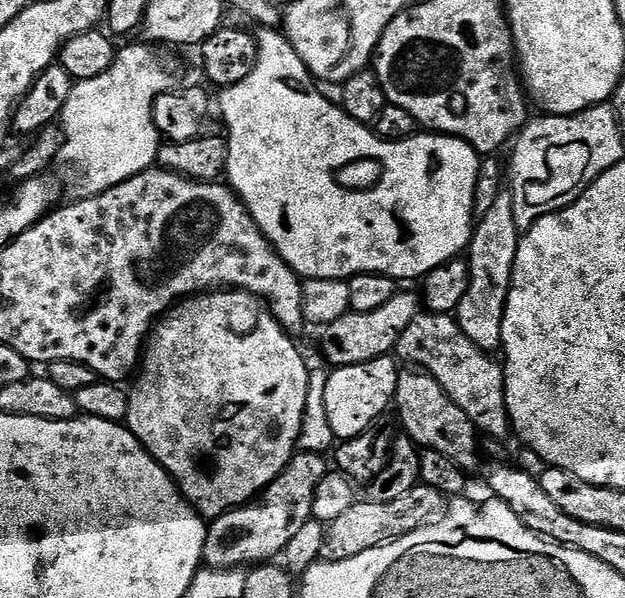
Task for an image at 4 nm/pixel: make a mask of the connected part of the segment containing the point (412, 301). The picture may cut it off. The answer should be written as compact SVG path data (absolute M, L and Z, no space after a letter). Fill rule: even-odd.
M396 290L394 297L387 304L381 305L381 309L373 309L373 313L350 310L345 317L337 317L337 321L322 328L319 351L331 362L332 368L361 365L382 355L391 355L401 333L405 333L405 328L409 326L409 321L420 314L420 296L416 292L414 295L411 291Z

